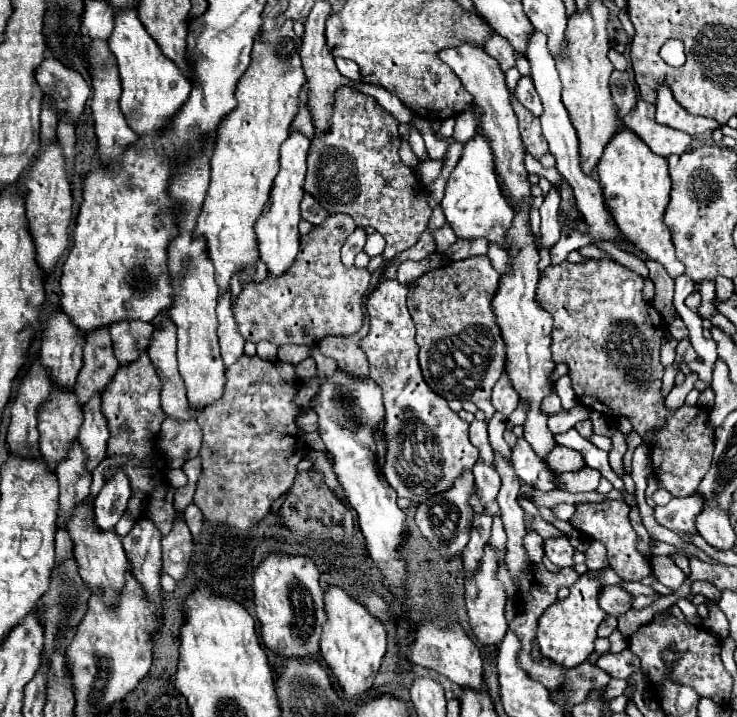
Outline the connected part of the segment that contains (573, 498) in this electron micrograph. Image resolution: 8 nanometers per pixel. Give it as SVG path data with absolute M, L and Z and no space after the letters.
M524 484L520 488L520 493L529 493L531 495L531 502L537 507L554 508L560 503L578 504L578 503L593 503L606 500L606 495L596 491L571 494L563 490L554 489L549 492L542 492Z

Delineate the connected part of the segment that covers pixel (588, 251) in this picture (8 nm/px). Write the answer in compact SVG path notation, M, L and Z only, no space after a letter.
M594 245L584 246L580 248L578 251L587 258L596 258L596 259L610 258L614 260L614 258L610 254L604 252L603 250L600 250L598 247Z

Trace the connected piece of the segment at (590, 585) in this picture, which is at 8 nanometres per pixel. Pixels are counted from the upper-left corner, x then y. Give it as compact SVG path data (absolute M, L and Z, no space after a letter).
M582 576L572 588L570 596L564 600L556 600L542 612L538 618L538 640L540 640L540 652L542 656L554 660L556 664L562 664L564 668L574 668L580 662L584 662L594 652L594 640L598 638L596 630L606 612L598 606L598 594L602 584L590 576Z

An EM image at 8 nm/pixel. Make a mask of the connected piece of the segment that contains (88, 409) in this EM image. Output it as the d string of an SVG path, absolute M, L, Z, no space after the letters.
M102 394L92 396L84 404L84 422L78 434L78 440L88 456L88 472L92 472L106 458L106 440L108 440L108 424L102 414Z

